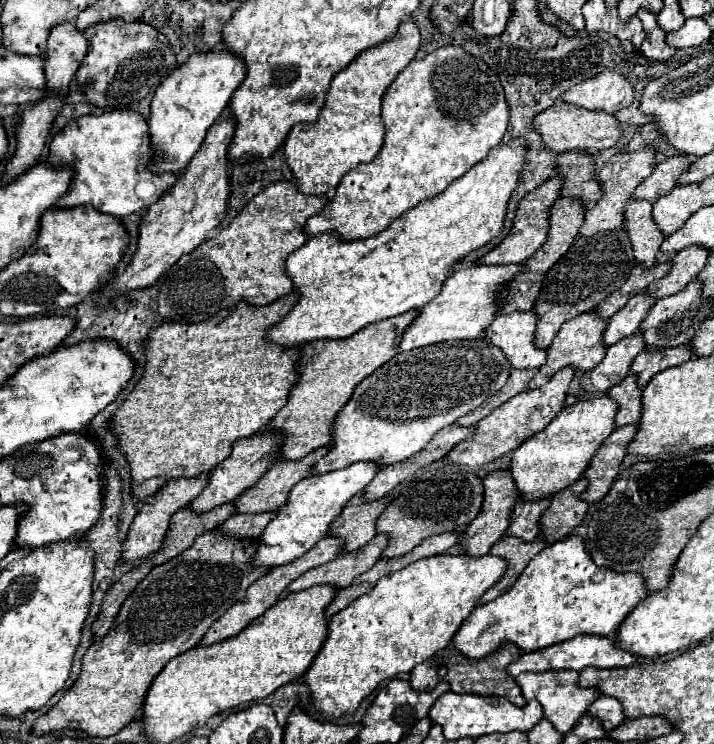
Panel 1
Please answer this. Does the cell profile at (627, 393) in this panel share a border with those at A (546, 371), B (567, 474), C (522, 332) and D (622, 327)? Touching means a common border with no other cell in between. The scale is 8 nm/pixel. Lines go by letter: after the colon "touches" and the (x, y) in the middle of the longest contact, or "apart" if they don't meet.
A: apart
B: touches (616, 408)
C: apart
D: apart

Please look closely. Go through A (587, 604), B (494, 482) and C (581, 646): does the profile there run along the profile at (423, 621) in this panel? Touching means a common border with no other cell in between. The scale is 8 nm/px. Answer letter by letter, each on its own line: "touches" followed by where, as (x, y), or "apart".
A: touches (460, 625)
B: touches (475, 556)
C: apart

